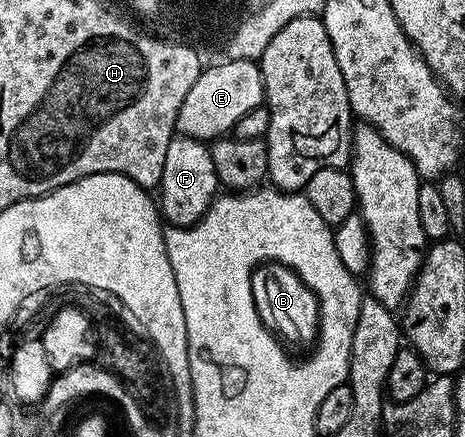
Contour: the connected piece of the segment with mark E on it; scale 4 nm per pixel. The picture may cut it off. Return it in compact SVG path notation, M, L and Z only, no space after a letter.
M231 60L220 62L206 67L195 78L195 86L187 93L187 98L183 98L183 106L179 106L179 118L177 119L177 132L182 136L189 136L204 142L212 142L226 134L232 133L236 129L239 118L243 118L251 110L262 107L265 98L265 87L261 77L260 63L251 60Z

